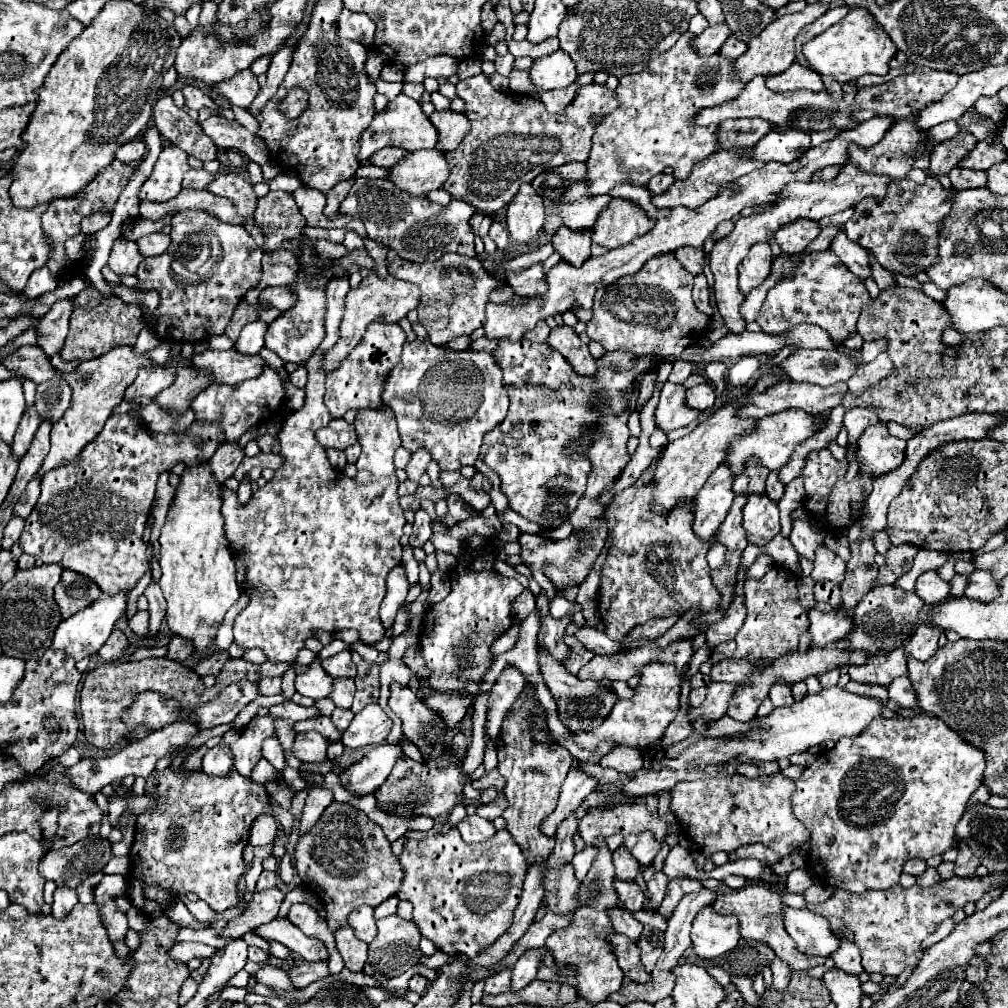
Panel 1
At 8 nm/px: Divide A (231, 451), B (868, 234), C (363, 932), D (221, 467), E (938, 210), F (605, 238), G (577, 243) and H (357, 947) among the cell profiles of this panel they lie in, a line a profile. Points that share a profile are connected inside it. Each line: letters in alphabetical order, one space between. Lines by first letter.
A D
B E
C
F
G
H

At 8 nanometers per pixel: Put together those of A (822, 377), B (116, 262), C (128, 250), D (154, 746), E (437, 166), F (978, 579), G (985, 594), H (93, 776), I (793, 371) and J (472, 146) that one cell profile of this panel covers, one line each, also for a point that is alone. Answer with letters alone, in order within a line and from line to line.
A I
B C
D H
E
F G
J

